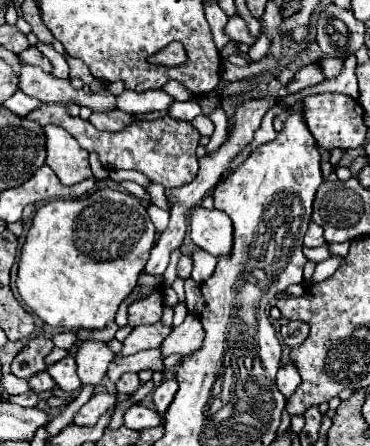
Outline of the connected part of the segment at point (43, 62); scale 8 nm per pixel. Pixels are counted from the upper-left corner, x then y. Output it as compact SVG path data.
M31 47L31 49L25 49L23 53L19 53L21 55L21 59L23 61L27 61L27 63L31 63L31 65L37 65L37 67L41 67L43 71L47 71L47 73L51 73L51 69L53 69L53 65L51 65L51 61L37 49L37 47Z

